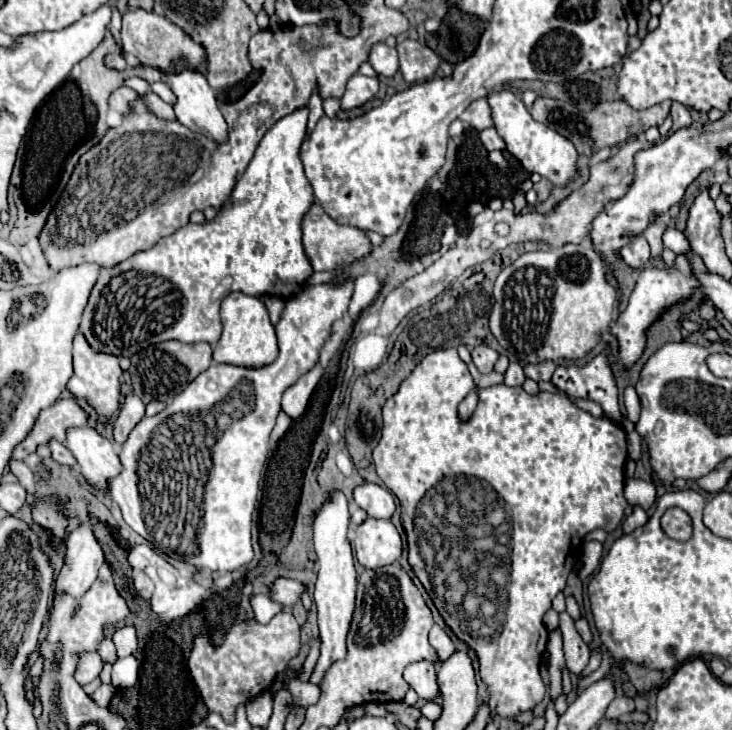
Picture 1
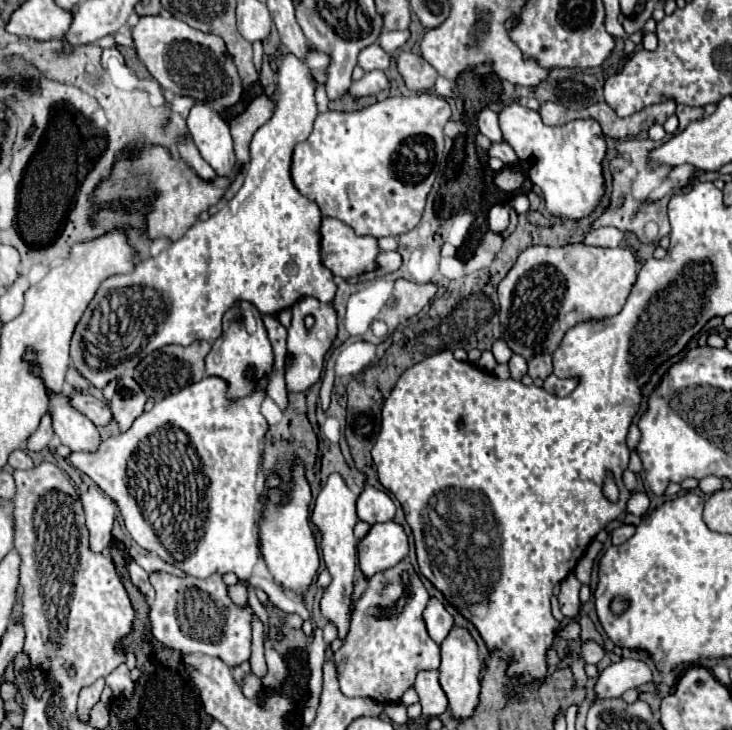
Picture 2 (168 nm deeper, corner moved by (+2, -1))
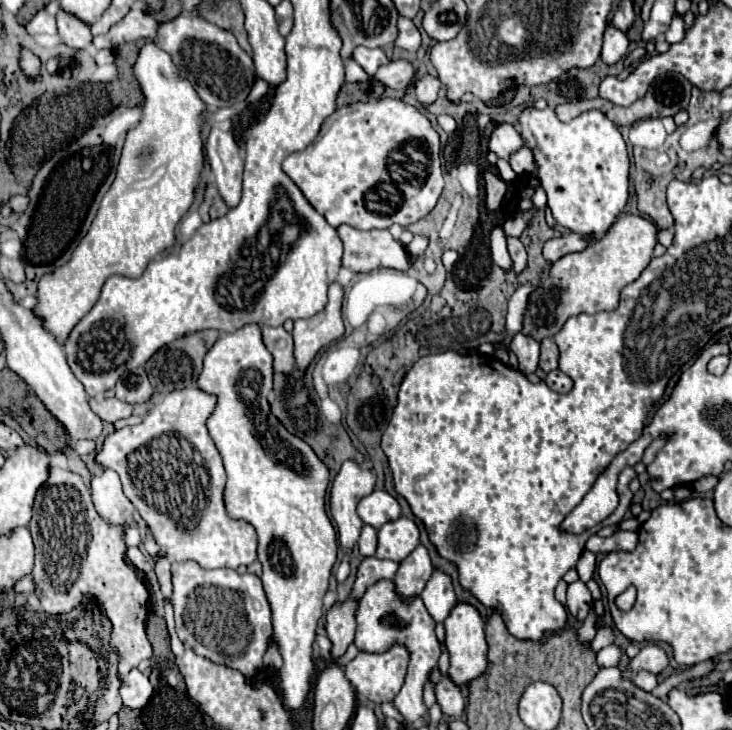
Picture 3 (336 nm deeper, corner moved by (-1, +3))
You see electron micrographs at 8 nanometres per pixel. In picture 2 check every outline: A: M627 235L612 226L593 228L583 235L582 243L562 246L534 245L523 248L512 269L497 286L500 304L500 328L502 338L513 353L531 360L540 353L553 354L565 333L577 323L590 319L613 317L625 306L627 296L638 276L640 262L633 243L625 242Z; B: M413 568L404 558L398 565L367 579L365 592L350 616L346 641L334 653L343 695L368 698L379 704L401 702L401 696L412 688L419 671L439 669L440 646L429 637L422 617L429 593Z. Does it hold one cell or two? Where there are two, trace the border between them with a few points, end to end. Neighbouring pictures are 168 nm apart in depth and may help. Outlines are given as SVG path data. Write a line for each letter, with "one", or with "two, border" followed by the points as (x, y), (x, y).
A: two, border (625, 242), (611, 247), (582, 243)
B: one

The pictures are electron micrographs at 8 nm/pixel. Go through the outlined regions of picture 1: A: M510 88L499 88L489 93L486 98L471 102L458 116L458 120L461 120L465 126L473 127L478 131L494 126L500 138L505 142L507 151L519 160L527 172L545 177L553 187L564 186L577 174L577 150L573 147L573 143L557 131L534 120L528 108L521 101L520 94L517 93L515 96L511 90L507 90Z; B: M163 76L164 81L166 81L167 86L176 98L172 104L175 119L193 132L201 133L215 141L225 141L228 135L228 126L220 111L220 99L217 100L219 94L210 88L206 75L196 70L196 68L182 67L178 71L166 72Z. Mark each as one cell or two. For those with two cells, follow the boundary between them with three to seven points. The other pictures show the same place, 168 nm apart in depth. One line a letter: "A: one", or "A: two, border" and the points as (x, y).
A: two, border (486, 98), (490, 112), (494, 125)
B: one

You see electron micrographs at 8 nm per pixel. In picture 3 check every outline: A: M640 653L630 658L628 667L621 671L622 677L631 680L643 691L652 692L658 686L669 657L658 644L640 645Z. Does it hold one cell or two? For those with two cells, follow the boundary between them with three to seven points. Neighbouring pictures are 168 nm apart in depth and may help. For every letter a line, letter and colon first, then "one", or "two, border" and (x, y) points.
A: two, border (658, 677), (652, 672), (641, 669), (631, 680)

